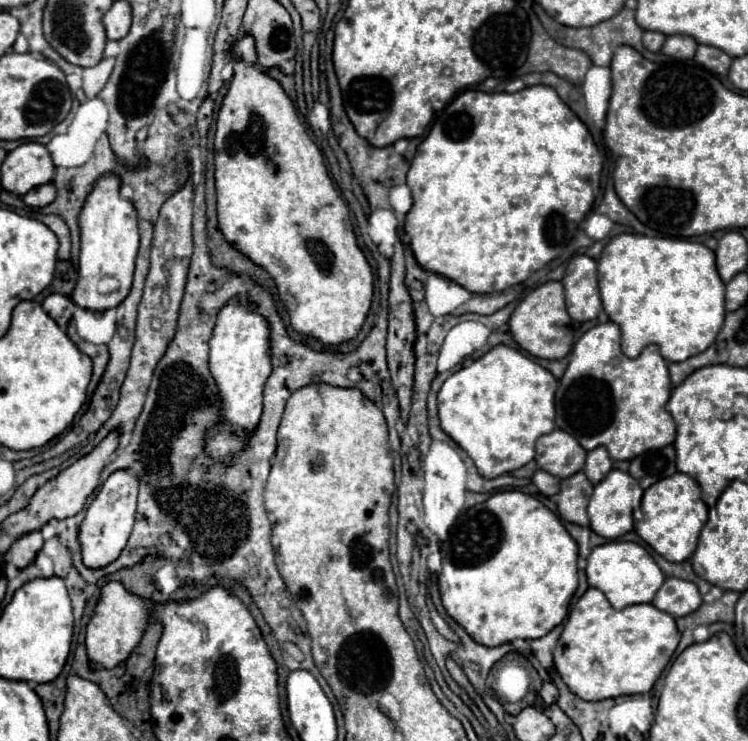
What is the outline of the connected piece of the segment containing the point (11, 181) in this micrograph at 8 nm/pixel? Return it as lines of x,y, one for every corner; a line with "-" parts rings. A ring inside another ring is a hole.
23,142
11,150
1,168
1,184
7,192
27,194
35,186
53,180
55,164
47,148
39,142

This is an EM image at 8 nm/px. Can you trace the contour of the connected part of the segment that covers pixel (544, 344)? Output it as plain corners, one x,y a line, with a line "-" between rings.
545,282
539,288
535,288
531,294
527,294
509,320
511,334
515,342
525,348
535,358
547,358
547,360
561,360
569,354
573,346
573,326
571,316
565,308
565,296
563,296
563,284
561,282

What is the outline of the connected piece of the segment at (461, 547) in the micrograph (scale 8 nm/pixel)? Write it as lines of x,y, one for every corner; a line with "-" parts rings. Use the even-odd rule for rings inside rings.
519,490
497,492
487,502
463,510
449,538
441,542
441,556
443,570
439,574
439,592
443,606
447,614
483,646
499,646
515,638
535,640
545,636
563,622
577,590
577,542
545,504

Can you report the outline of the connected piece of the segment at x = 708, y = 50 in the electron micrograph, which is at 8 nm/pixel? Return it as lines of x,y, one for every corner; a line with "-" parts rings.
701,44
697,48
697,54
695,54
695,62
699,62
701,66
705,66
707,70
711,70
713,74
719,74
719,76
727,76
729,68
731,68
731,56
725,54
723,50
715,48
715,46
705,46

